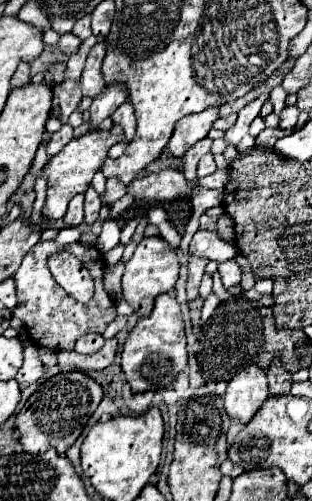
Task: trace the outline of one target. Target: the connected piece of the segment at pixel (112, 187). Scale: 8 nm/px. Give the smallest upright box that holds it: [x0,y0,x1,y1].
[101,180,127,204]

